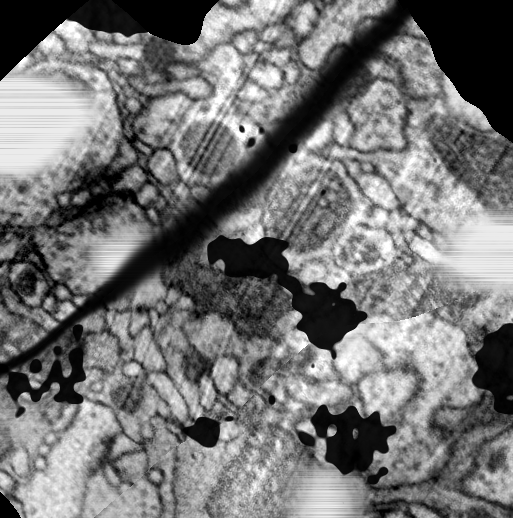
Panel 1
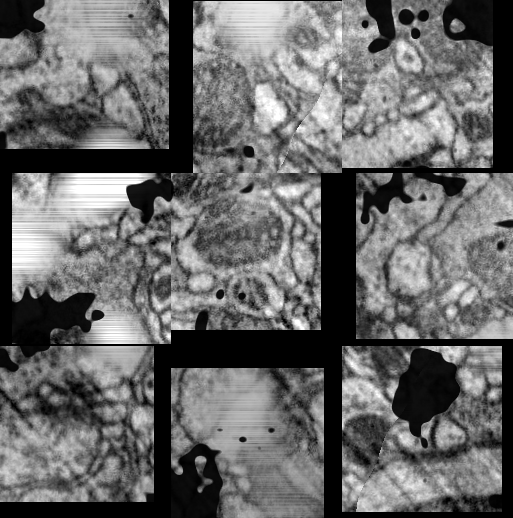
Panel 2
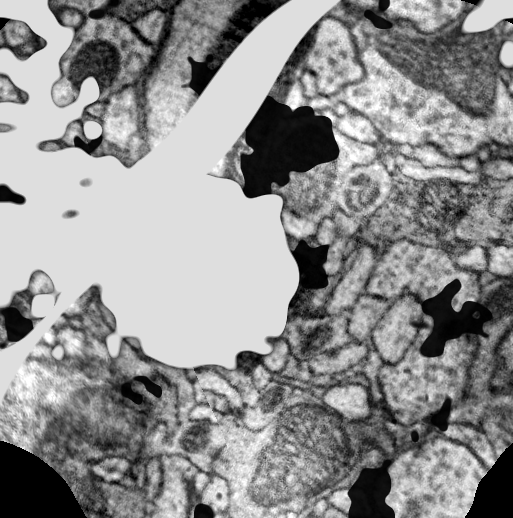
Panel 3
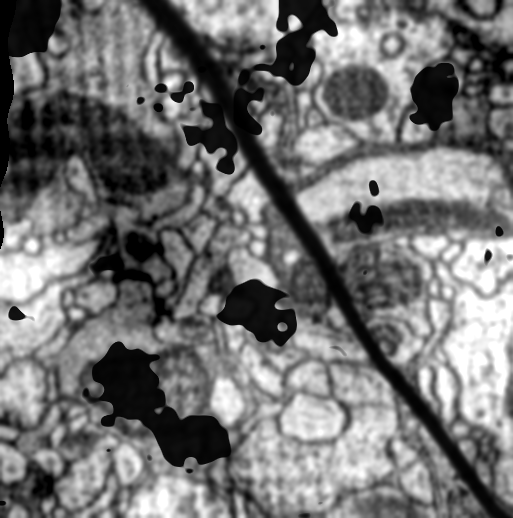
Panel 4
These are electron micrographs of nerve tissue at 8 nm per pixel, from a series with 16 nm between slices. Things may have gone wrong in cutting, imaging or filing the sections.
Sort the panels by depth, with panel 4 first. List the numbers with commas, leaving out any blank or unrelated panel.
4, 3, 2, 1

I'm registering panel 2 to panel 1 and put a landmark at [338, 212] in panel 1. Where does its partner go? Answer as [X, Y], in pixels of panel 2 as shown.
[258, 254]

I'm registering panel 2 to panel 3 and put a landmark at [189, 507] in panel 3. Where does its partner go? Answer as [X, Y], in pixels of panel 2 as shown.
[415, 157]

